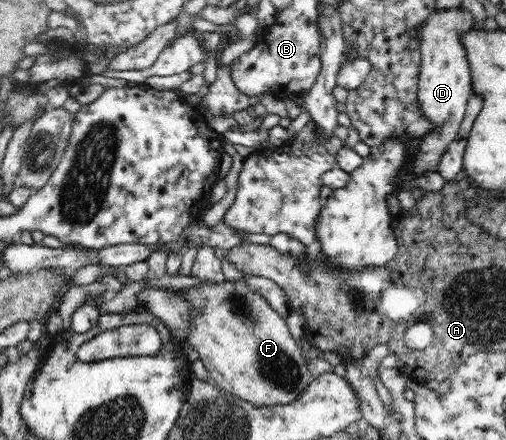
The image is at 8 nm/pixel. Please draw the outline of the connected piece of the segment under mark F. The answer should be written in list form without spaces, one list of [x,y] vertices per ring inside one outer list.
[[[244,281],[211,282],[185,293],[195,305],[188,344],[198,351],[216,387],[254,407],[278,407],[296,401],[315,381],[284,318]]]

